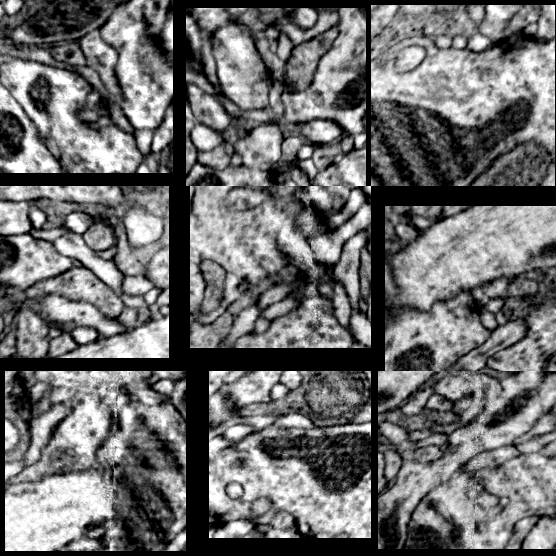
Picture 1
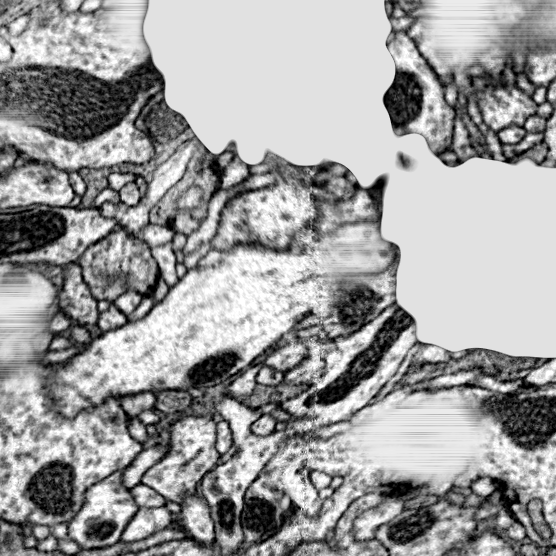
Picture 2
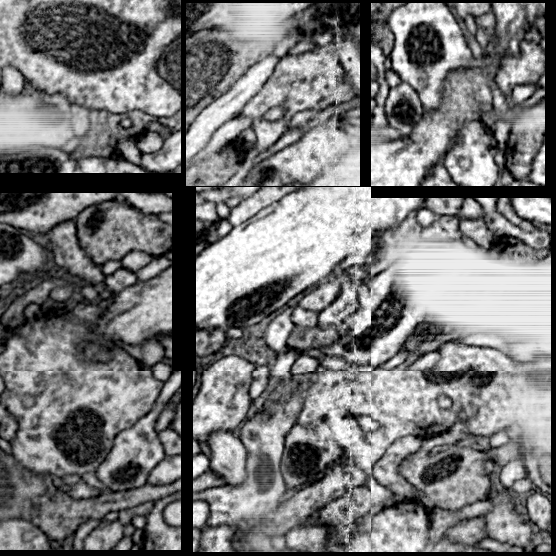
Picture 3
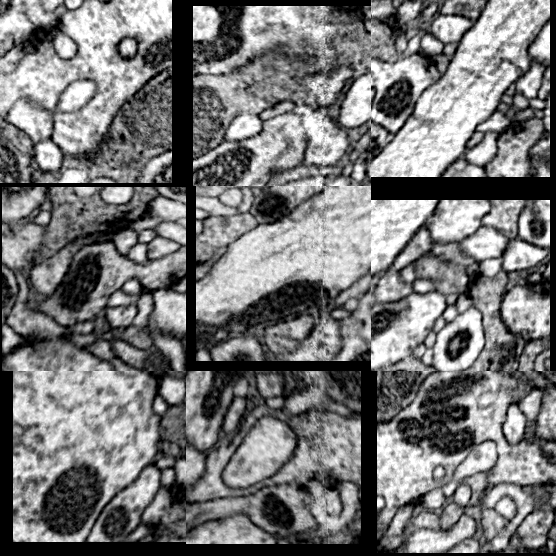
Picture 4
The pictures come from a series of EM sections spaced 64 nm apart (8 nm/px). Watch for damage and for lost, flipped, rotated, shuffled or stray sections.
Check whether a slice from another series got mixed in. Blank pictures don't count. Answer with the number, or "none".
none

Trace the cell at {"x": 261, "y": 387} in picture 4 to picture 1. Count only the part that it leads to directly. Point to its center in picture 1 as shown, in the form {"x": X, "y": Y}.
{"x": 432, "y": 453}

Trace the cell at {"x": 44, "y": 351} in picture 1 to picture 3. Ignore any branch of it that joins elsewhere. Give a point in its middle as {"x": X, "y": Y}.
{"x": 68, "y": 254}

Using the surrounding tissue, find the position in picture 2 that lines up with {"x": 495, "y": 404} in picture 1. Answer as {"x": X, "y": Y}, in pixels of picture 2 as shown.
{"x": 335, "y": 372}

